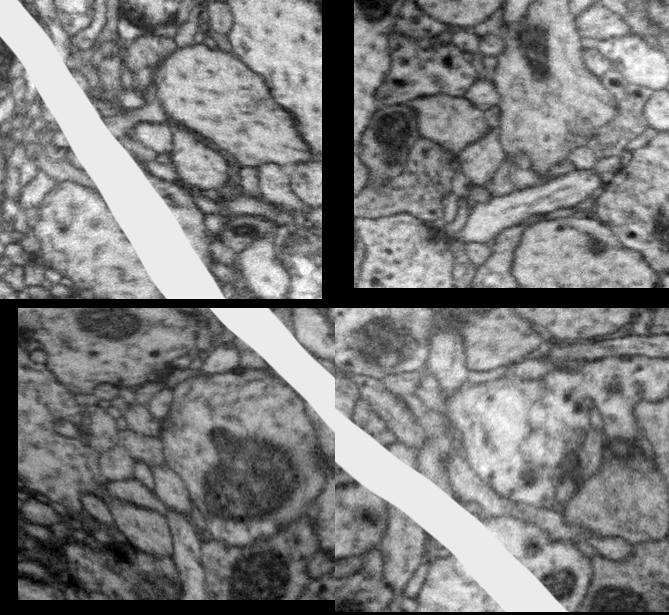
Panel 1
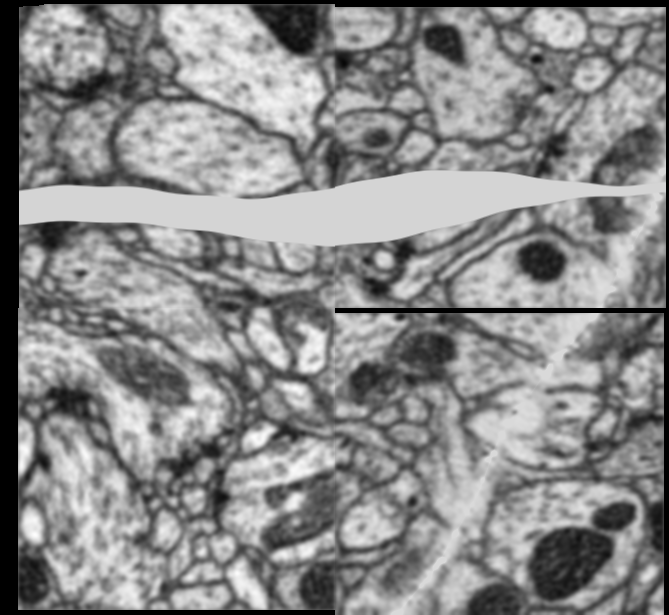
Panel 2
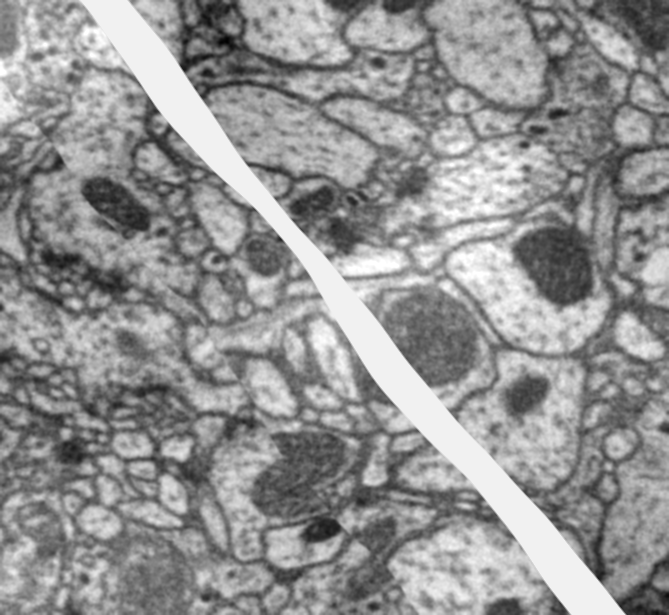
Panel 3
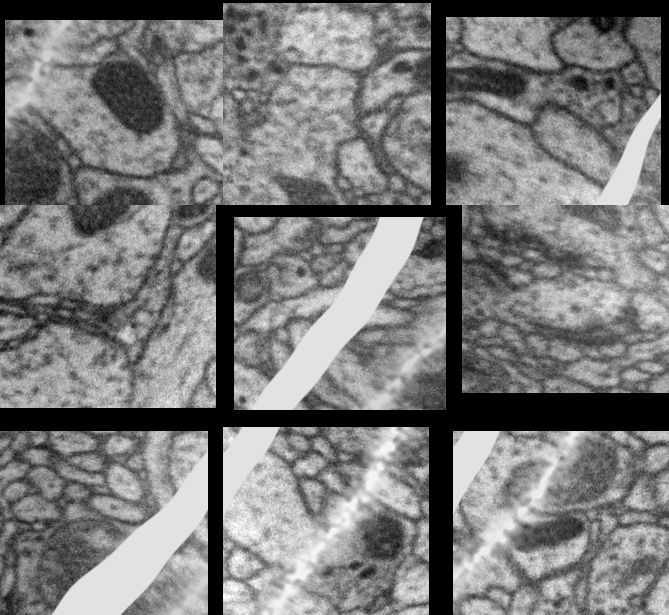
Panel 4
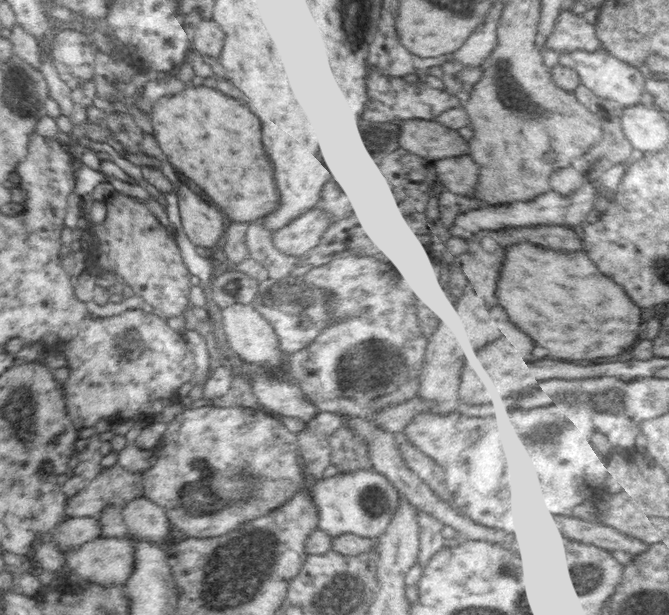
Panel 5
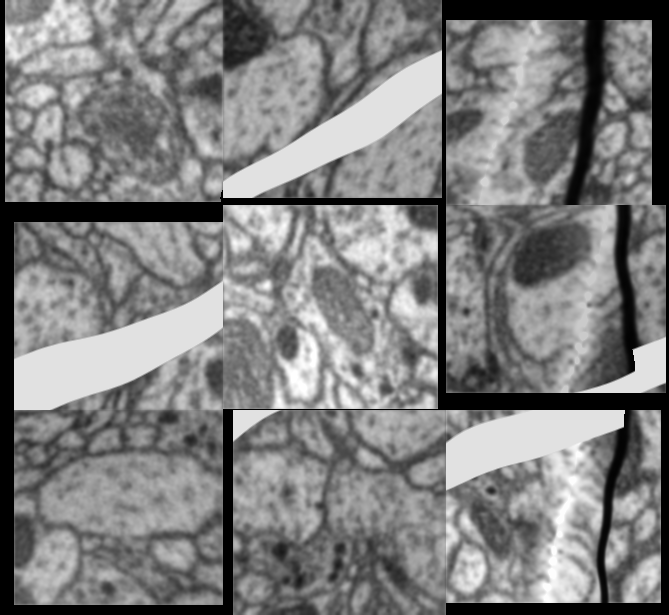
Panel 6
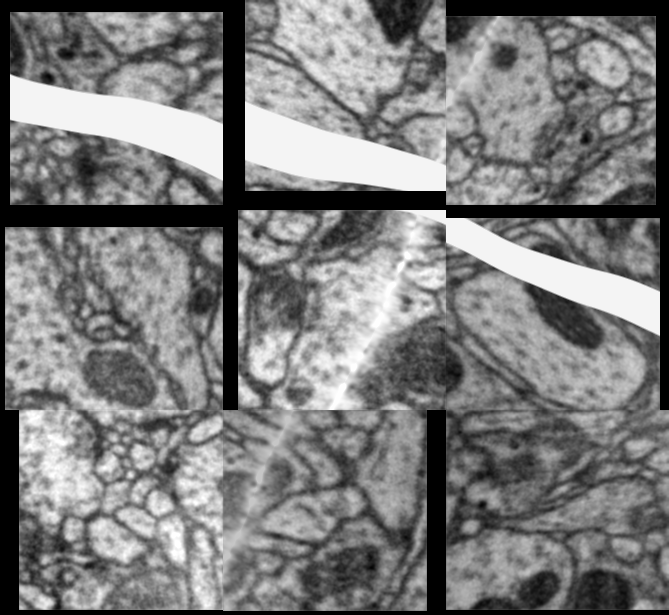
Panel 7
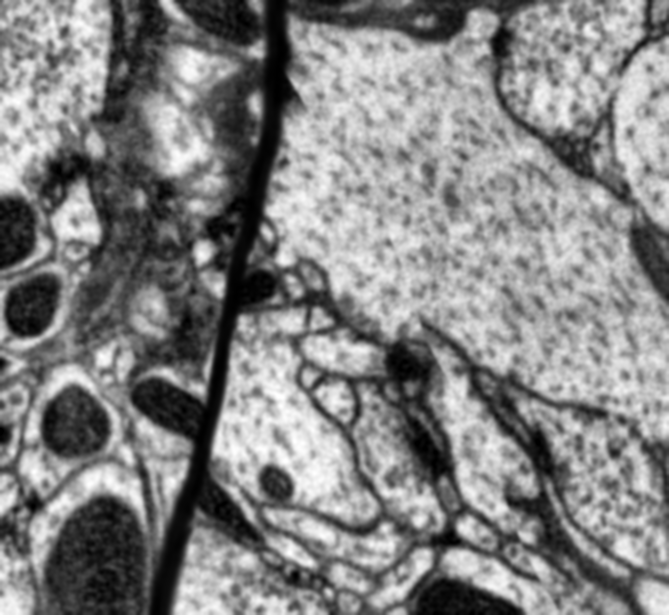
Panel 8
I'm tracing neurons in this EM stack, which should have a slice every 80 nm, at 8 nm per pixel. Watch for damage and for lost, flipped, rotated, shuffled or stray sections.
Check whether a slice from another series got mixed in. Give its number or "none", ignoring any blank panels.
8

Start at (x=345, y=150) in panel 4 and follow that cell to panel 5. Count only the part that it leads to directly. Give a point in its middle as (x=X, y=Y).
(x=203, y=226)

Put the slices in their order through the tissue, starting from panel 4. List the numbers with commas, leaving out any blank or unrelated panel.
4, 3, 6, 7, 2, 1, 5

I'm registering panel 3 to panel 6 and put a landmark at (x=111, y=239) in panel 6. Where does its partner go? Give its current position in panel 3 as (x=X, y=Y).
(x=620, y=479)

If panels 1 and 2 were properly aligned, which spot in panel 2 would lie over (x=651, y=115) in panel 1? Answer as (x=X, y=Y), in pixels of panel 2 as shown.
(x=579, y=80)

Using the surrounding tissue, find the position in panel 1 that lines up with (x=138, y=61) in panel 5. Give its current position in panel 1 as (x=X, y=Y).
(x=136, y=13)

